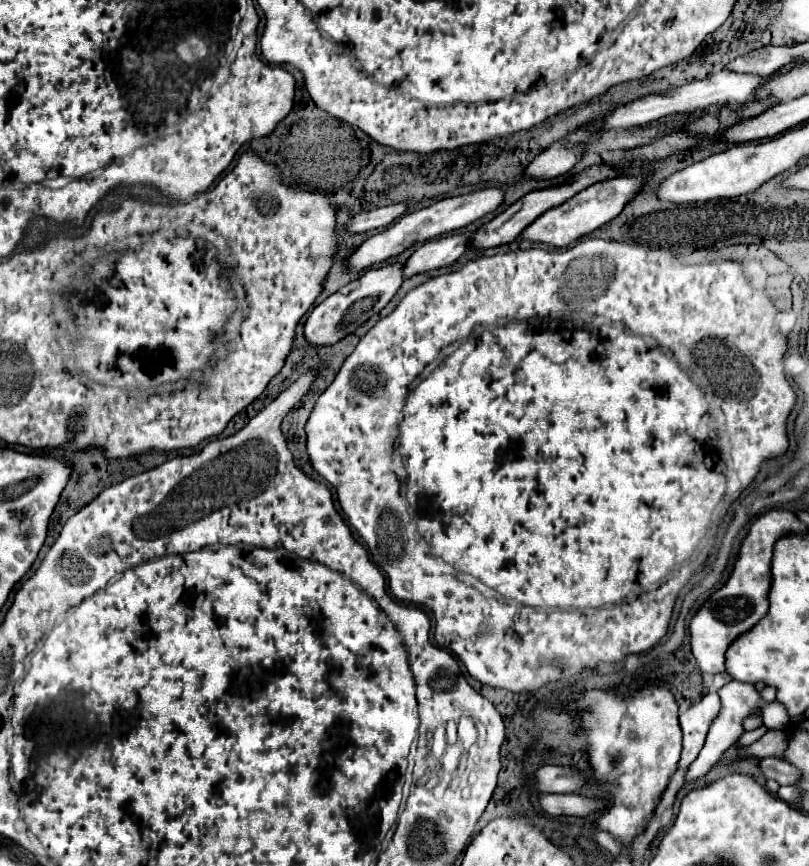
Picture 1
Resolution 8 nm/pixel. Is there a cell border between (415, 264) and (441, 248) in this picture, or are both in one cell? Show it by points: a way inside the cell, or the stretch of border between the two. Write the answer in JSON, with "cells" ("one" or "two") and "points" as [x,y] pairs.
{"cells":"one","points":[[429,262]]}

